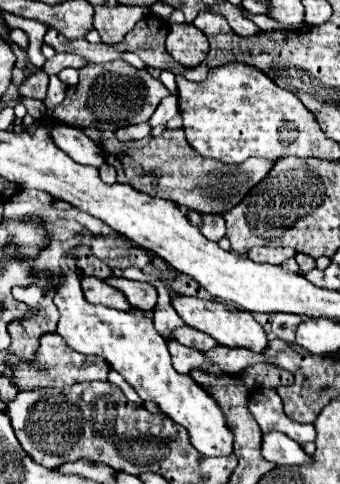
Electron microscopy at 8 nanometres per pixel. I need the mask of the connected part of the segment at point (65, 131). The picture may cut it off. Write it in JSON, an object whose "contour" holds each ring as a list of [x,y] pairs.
{"contour":[[[58,124],[52,130],[52,140],[74,162],[80,162],[80,164],[86,164],[86,166],[96,166],[96,168],[100,168],[104,164],[104,158],[102,158],[98,146],[90,138],[86,138],[80,128],[76,130],[74,126],[68,126],[68,124],[60,126]]]}

